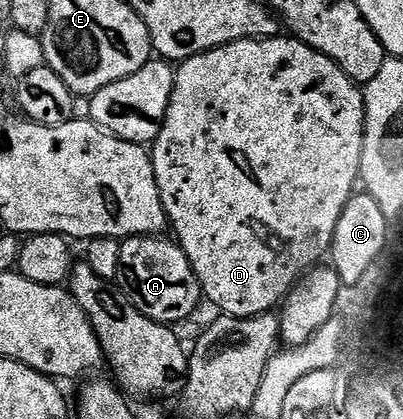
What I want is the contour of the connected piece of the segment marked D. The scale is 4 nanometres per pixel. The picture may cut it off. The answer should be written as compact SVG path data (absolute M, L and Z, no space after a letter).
M263 37L261 39L241 39L235 43L229 43L223 47L217 47L211 51L200 53L191 59L181 60L177 64L174 73L174 84L172 85L172 99L168 105L168 111L162 122L162 128L152 144L152 154L150 160L154 166L156 173L156 185L160 189L160 201L164 205L164 213L168 220L169 230L172 232L173 238L184 249L184 253L188 257L188 261L192 265L192 269L198 278L198 284L202 286L202 293L205 302L211 303L217 310L224 315L231 315L237 319L247 319L248 317L256 317L257 315L265 315L273 312L289 295L294 288L294 284L311 270L315 265L323 262L324 256L329 252L330 243L334 240L336 233L336 221L340 221L340 213L344 213L344 205L348 205L350 196L355 194L356 188L360 183L362 173L362 150L364 149L364 129L366 128L366 100L364 91L359 84L353 79L349 79L344 73L344 69L340 69L340 65L336 61L329 59L324 53L320 53L316 49L312 49L306 43L301 43L299 39L293 37Z

